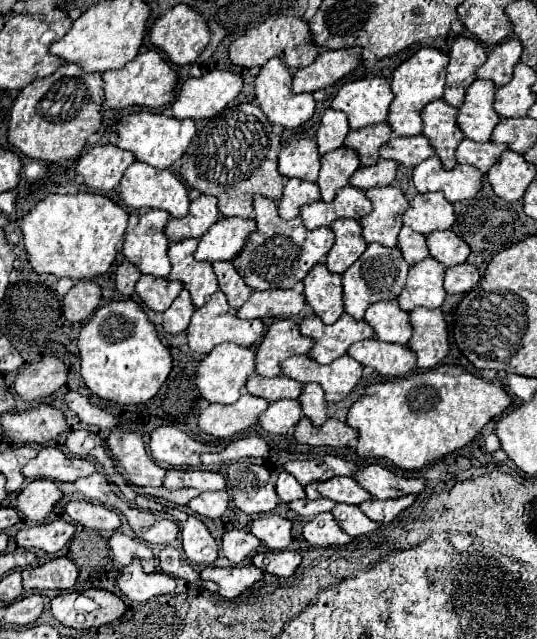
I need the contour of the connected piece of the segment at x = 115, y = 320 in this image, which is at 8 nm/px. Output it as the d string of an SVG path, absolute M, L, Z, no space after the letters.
M111 301L99 307L83 325L77 347L85 385L97 397L121 405L139 405L149 401L159 391L173 367L171 355L161 343L155 325L135 301Z

